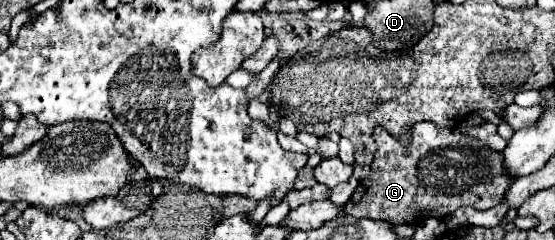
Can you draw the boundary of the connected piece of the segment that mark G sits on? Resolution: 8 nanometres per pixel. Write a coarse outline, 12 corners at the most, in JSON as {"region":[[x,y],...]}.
{"region":[[374,128],[354,218],[422,224],[488,210],[512,178],[460,130]]}

